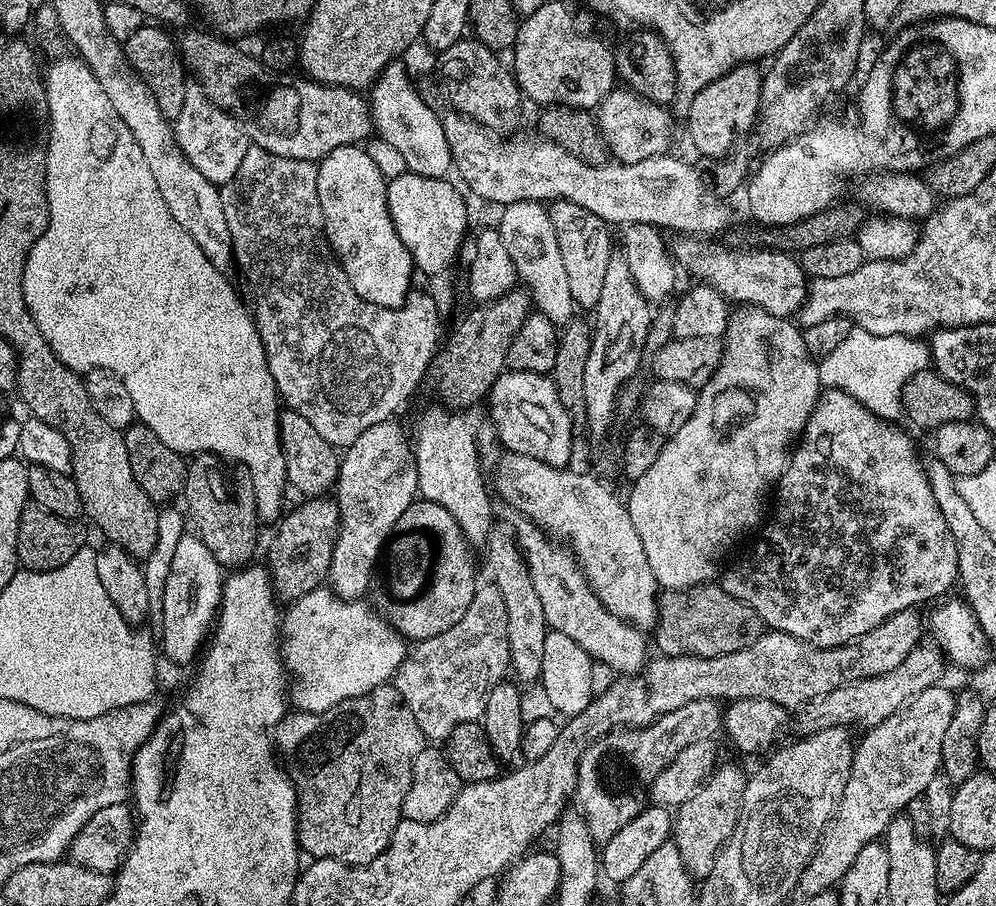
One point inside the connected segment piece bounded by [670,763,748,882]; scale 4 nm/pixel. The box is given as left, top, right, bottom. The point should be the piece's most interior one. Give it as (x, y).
(701, 826)

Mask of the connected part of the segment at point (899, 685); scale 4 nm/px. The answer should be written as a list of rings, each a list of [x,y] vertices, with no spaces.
[[[921,642],[914,650],[910,650],[910,654],[906,654],[906,658],[902,658],[899,666],[894,666],[894,670],[874,678],[856,680],[853,684],[844,684],[830,694],[803,705],[798,712],[801,733],[811,734],[828,728],[853,726],[852,724],[861,724],[861,729],[864,730],[875,728],[899,708],[903,708],[909,700],[922,694],[922,690],[937,687],[941,683],[940,675],[944,672],[944,664],[946,665],[946,657],[935,643]]]

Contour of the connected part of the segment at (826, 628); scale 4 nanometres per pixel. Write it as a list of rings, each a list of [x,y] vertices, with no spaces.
[[[825,387],[821,391],[804,431],[795,445],[788,466],[774,489],[774,503],[759,533],[760,541],[733,568],[725,567],[722,572],[722,586],[726,594],[746,602],[746,606],[753,608],[771,631],[785,632],[819,648],[837,648],[852,643],[859,636],[865,636],[867,632],[874,630],[874,626],[886,622],[886,618],[902,610],[916,608],[927,600],[939,601],[951,593],[948,591],[951,590],[952,584],[954,588],[958,580],[958,550],[954,546],[954,538],[950,538],[950,530],[946,530],[946,518],[942,518],[942,510],[938,510],[938,502],[934,502],[925,465],[923,463],[920,465],[911,438],[902,429],[896,427],[900,426],[880,419],[870,409],[865,408],[862,402],[840,388]]]

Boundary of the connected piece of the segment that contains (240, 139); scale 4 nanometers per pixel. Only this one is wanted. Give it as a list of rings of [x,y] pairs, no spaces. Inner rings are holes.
[[[196,82],[184,89],[182,110],[172,124],[172,135],[176,137],[176,145],[184,151],[184,157],[217,186],[228,184],[230,178],[238,174],[238,166],[242,166],[242,158],[250,147],[248,134],[239,119],[209,100],[207,91]]]

